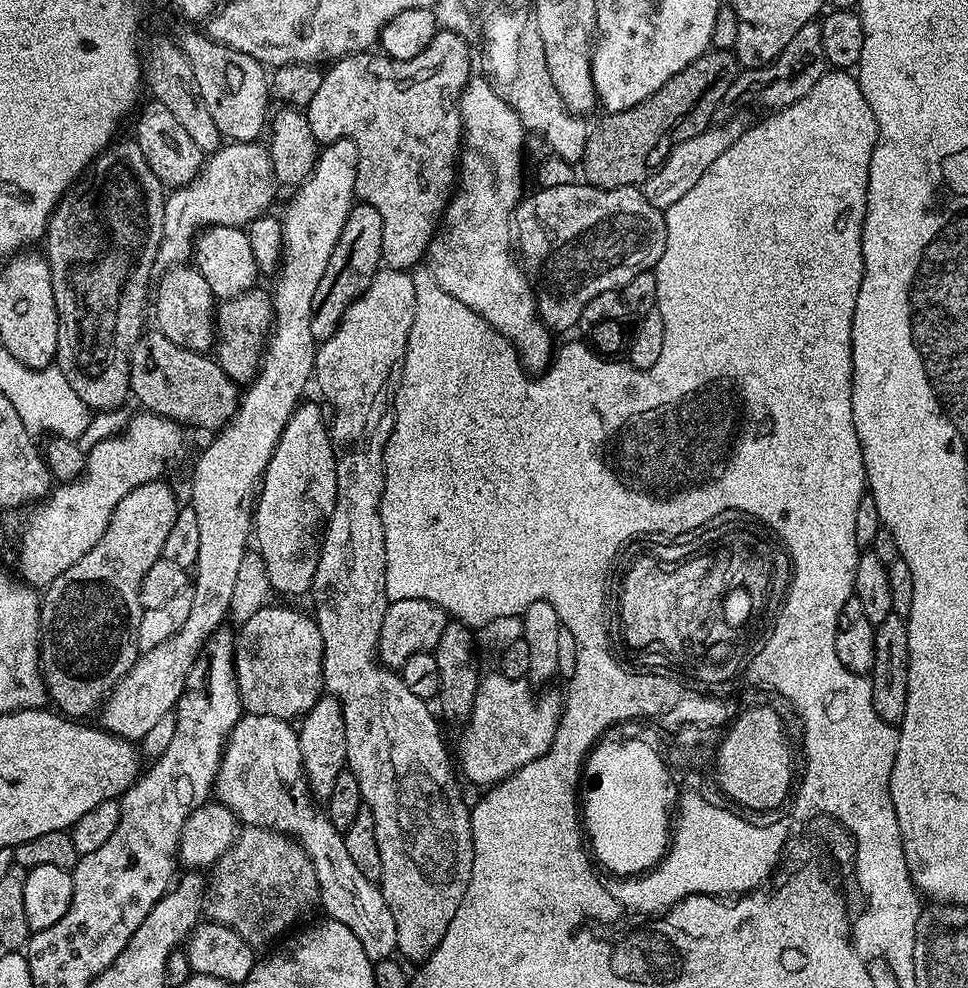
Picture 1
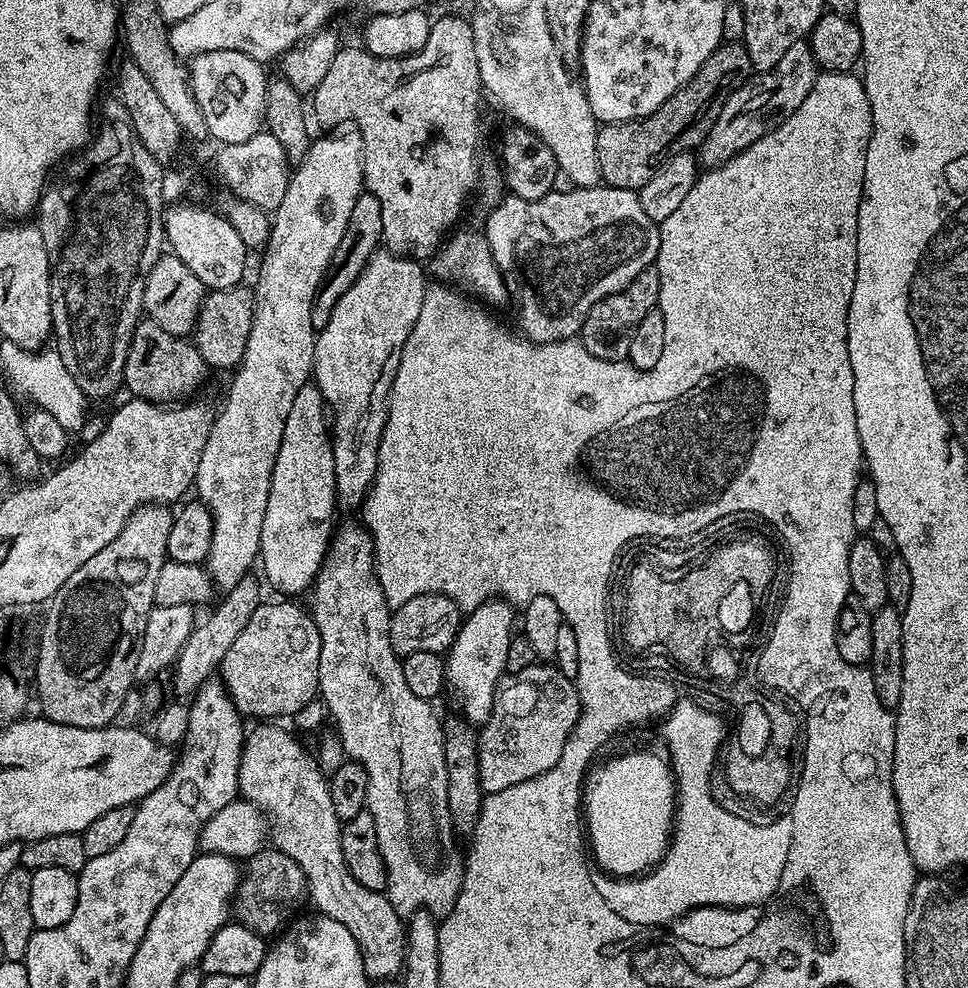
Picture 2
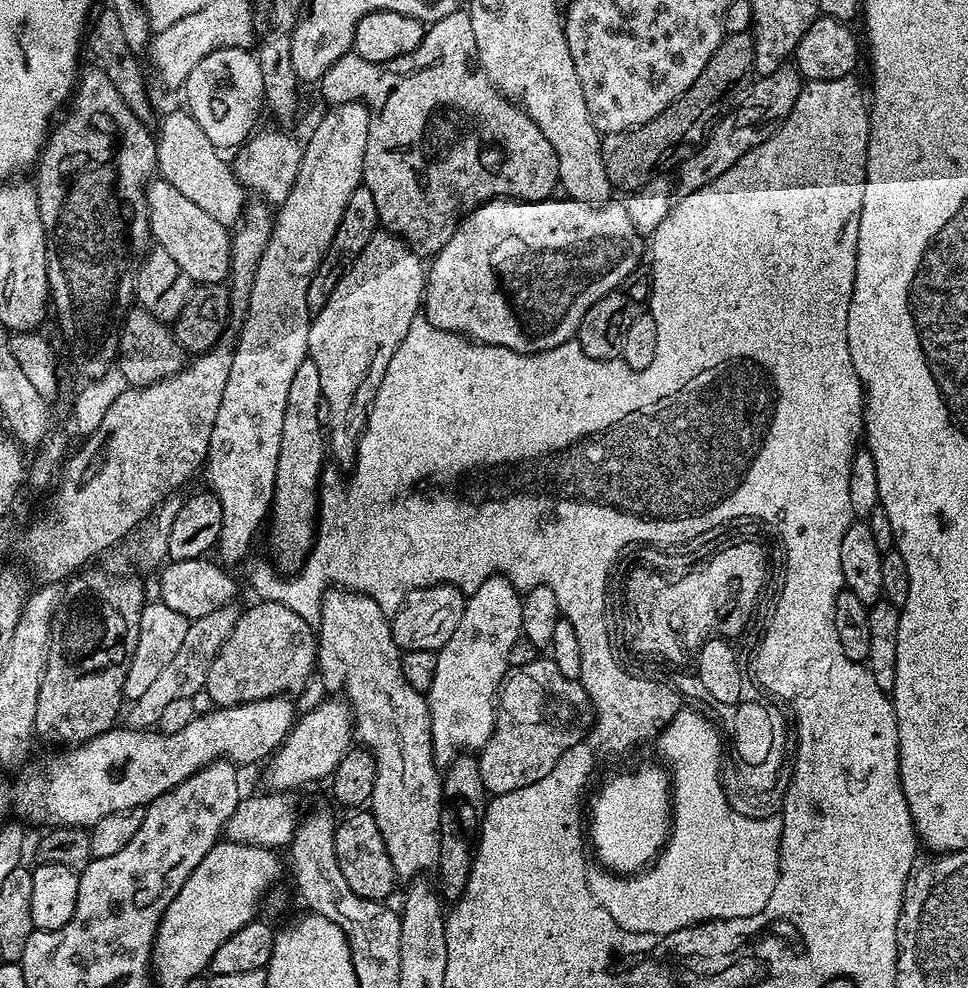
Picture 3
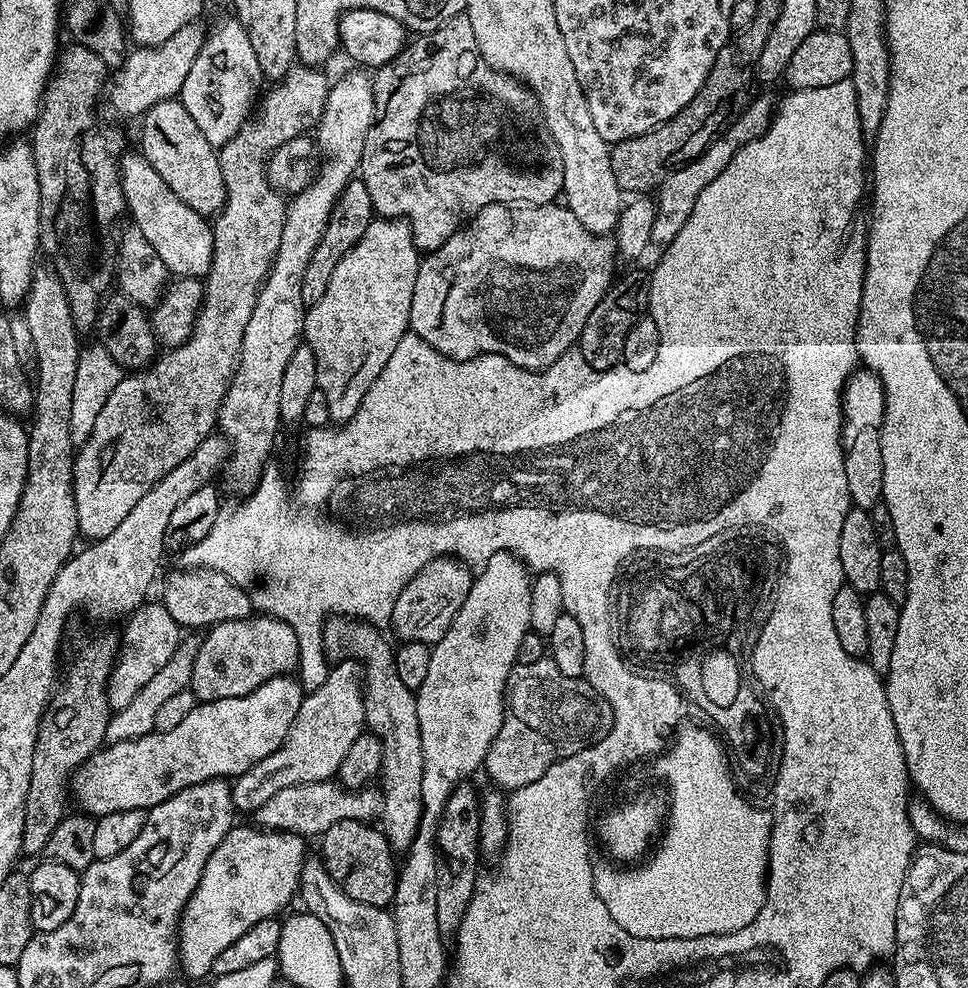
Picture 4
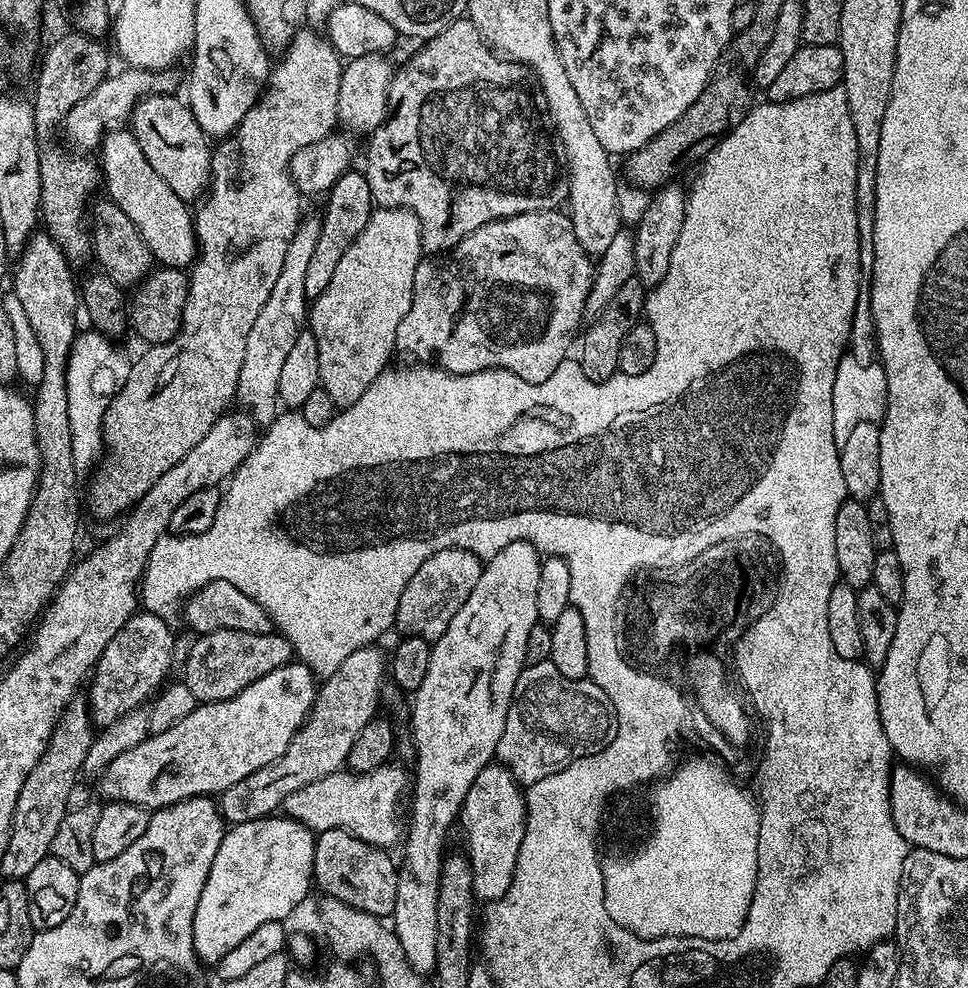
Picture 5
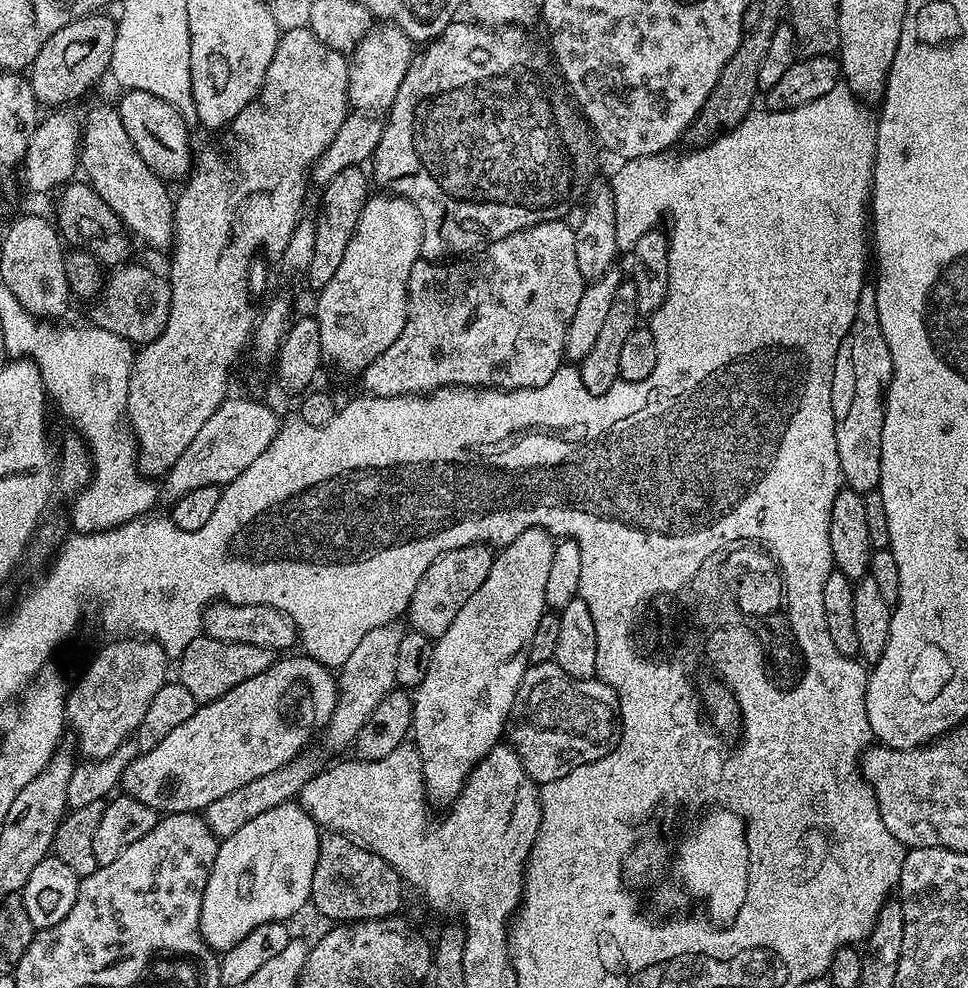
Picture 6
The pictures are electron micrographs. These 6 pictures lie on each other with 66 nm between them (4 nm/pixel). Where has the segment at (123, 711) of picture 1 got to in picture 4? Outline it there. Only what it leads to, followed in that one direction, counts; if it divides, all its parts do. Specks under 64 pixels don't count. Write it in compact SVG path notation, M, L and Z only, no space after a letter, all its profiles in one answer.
M352 70L340 81L333 83L328 89L326 106L322 110L320 123L314 129L314 143L322 153L315 176L302 191L295 193L287 201L284 213L286 222L282 226L282 238L278 242L278 250L274 262L270 266L260 293L254 302L254 312L250 314L250 322L246 322L246 334L242 338L240 359L236 362L236 372L232 376L230 386L226 390L226 398L220 407L218 421L219 435L230 445L228 459L222 469L222 481L232 492L247 494L258 486L260 475L269 467L272 447L276 444L276 435L282 429L278 401L282 391L282 374L286 371L286 362L290 362L290 354L302 342L304 334L304 314L306 306L302 302L302 274L306 274L306 266L310 262L310 254L314 254L314 246L322 238L326 230L326 222L330 222L330 210L334 210L334 202L338 202L338 194L360 171L362 150L366 146L366 134L372 128L378 115L376 94L372 91L373 77L364 70Z

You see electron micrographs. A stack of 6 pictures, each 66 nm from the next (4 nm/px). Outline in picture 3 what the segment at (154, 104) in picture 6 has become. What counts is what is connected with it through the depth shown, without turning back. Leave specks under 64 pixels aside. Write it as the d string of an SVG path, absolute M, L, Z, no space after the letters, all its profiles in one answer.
M168 112L161 118L160 129L155 129L154 132L156 172L159 179L170 182L170 186L174 186L178 194L190 198L194 206L206 210L210 218L225 226L239 225L246 207L246 189L236 179L233 165L229 161L227 164L220 157L219 150L212 145L205 125L197 120L188 112Z

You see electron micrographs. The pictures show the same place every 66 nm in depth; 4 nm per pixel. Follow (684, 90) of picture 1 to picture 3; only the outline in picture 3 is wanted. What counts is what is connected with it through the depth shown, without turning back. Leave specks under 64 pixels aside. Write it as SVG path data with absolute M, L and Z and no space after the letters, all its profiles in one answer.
M751 31L742 34L727 34L718 50L710 54L710 62L702 74L690 86L690 90L683 92L680 97L658 118L646 122L637 128L622 130L621 132L609 132L601 139L602 166L606 166L606 178L610 178L613 189L625 188L625 193L631 194L641 188L646 182L650 182L657 175L660 163L687 138L691 132L696 132L716 112L720 99L728 87L736 88L749 75L753 75L754 46L756 38Z

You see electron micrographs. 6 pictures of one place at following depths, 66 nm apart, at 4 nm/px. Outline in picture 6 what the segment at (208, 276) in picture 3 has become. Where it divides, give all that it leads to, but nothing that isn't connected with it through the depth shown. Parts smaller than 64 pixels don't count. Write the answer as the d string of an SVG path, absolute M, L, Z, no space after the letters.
M111 103L94 105L88 113L83 113L82 128L78 164L82 172L88 175L85 176L87 183L91 184L98 198L102 198L102 202L106 202L110 210L118 214L118 218L133 237L138 236L145 240L152 248L167 249L174 239L174 200L171 195L168 197L169 185L152 172L146 162L142 162L142 154L134 150L134 142L130 142L130 134L126 134L116 107Z

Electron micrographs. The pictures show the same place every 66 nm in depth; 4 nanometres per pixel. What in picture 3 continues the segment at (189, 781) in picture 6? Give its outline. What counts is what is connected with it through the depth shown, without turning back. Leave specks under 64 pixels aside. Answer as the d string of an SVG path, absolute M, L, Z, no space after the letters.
M271 696L268 700L259 700L258 702L248 702L246 704L239 704L233 708L222 708L219 706L213 707L213 712L205 714L197 714L190 722L190 726L185 726L183 730L178 730L178 734L166 734L159 730L145 730L129 728L127 726L113 726L107 732L98 734L94 738L87 740L85 744L77 744L75 746L65 747L52 761L48 764L48 776L44 772L32 772L20 785L16 788L16 812L25 821L33 820L36 824L48 824L44 826L63 826L66 828L88 828L91 825L97 824L102 818L106 818L106 814L114 814L122 810L130 810L131 808L144 808L157 800L162 794L166 794L170 790L174 790L174 786L178 786L190 778L190 774L194 774L198 770L202 770L210 762L215 760L230 760L237 766L243 764L256 764L267 761L268 757L284 743L284 739L288 737L289 732L292 731L294 723L294 715L292 716L292 704L288 696Z

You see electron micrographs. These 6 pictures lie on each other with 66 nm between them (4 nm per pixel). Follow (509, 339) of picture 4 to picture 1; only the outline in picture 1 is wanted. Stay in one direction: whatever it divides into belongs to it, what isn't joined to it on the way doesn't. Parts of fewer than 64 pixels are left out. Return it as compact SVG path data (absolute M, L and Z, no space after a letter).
M575 182L541 187L537 191L533 196L525 195L516 207L514 238L527 271L540 279L534 284L540 321L553 333L559 334L567 328L577 327L582 310L598 294L620 288L638 274L655 269L666 250L666 222L664 212L650 206L643 191L636 186L595 188L587 182Z

